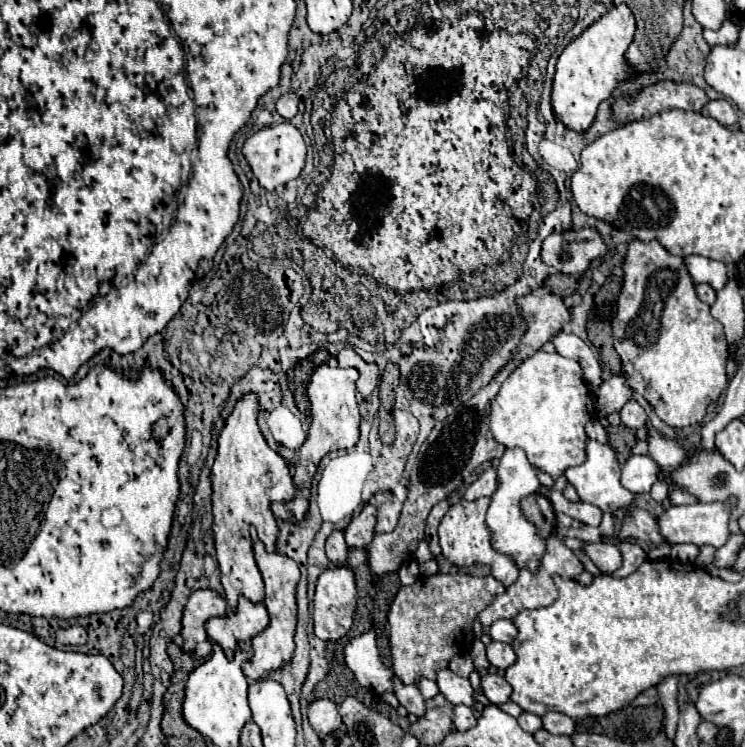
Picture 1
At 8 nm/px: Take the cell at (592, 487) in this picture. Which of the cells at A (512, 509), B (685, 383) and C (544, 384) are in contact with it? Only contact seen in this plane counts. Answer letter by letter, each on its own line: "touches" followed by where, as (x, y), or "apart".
A: apart
B: apart
C: touches (579, 463)

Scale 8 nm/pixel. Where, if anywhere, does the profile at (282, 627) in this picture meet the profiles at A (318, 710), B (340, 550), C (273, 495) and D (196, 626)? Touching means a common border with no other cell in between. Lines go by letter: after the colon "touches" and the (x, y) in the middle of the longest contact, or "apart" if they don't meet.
A: apart
B: apart
C: touches (257, 566)
D: apart

